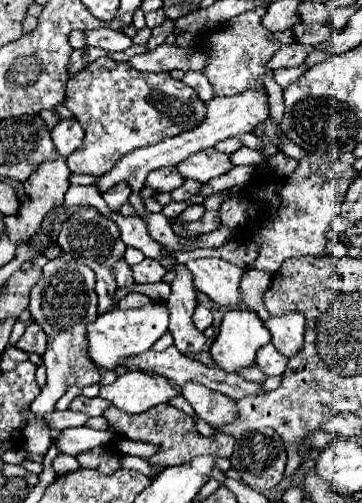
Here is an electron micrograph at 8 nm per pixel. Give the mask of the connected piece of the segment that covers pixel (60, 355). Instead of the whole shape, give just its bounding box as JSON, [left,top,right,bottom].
[23,255,101,453]

